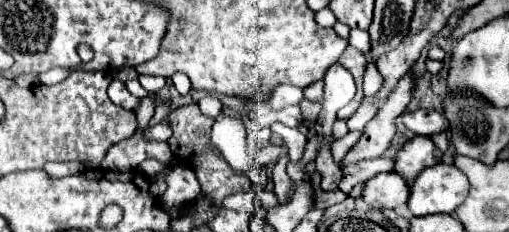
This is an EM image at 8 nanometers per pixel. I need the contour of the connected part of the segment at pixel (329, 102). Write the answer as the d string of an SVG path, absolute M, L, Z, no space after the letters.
M333 64L329 68L323 82L325 82L325 98L323 98L323 108L317 118L317 126L315 126L321 142L325 142L325 138L331 136L331 126L337 120L337 116L335 116L337 110L343 108L345 104L349 104L351 98L355 96L353 76L339 64Z

